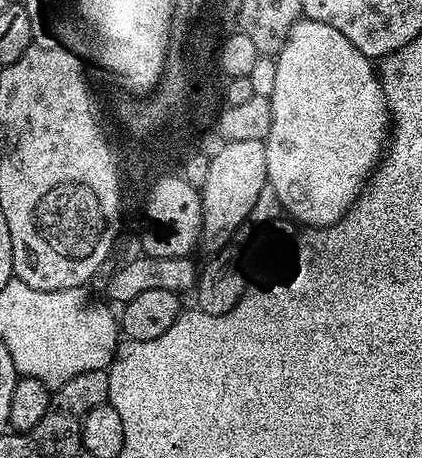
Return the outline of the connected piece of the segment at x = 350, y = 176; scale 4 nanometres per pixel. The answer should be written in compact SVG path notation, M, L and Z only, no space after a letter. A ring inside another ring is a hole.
M302 17L287 35L283 47L279 49L275 58L276 83L270 95L272 105L272 129L266 138L266 156L268 157L268 173L266 178L269 185L274 188L279 201L282 203L282 210L286 215L290 214L298 223L303 223L303 228L327 227L344 217L344 213L350 210L358 202L358 196L362 194L363 187L370 182L370 177L378 166L387 146L388 132L391 130L390 110L386 108L386 98L382 92L382 84L376 74L376 67L371 60L367 59L340 29L332 29L332 25L324 25L320 21Z

